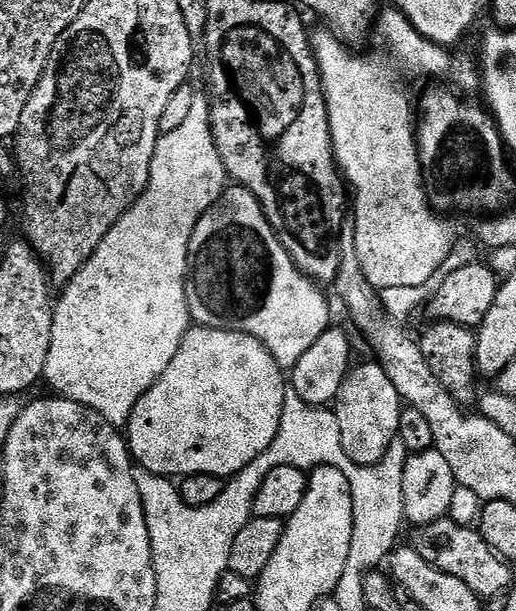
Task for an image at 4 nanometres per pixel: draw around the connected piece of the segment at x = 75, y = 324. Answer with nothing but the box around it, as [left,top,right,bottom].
[43,95,229,426]

